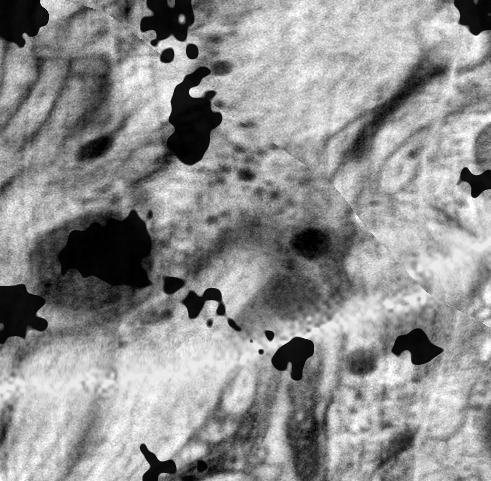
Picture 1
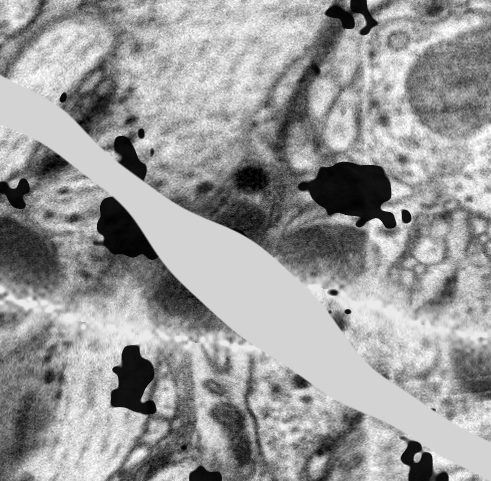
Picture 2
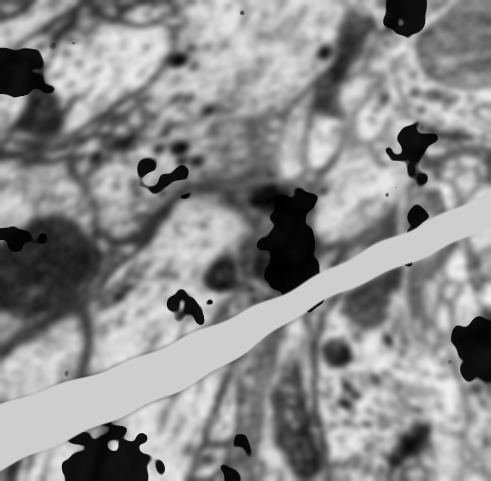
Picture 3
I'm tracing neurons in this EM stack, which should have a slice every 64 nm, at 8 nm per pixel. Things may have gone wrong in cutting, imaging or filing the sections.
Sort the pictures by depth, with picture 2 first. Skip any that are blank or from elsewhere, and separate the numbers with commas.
2, 1, 3

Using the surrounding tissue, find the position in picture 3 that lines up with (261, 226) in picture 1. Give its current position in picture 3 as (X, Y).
(208, 190)

